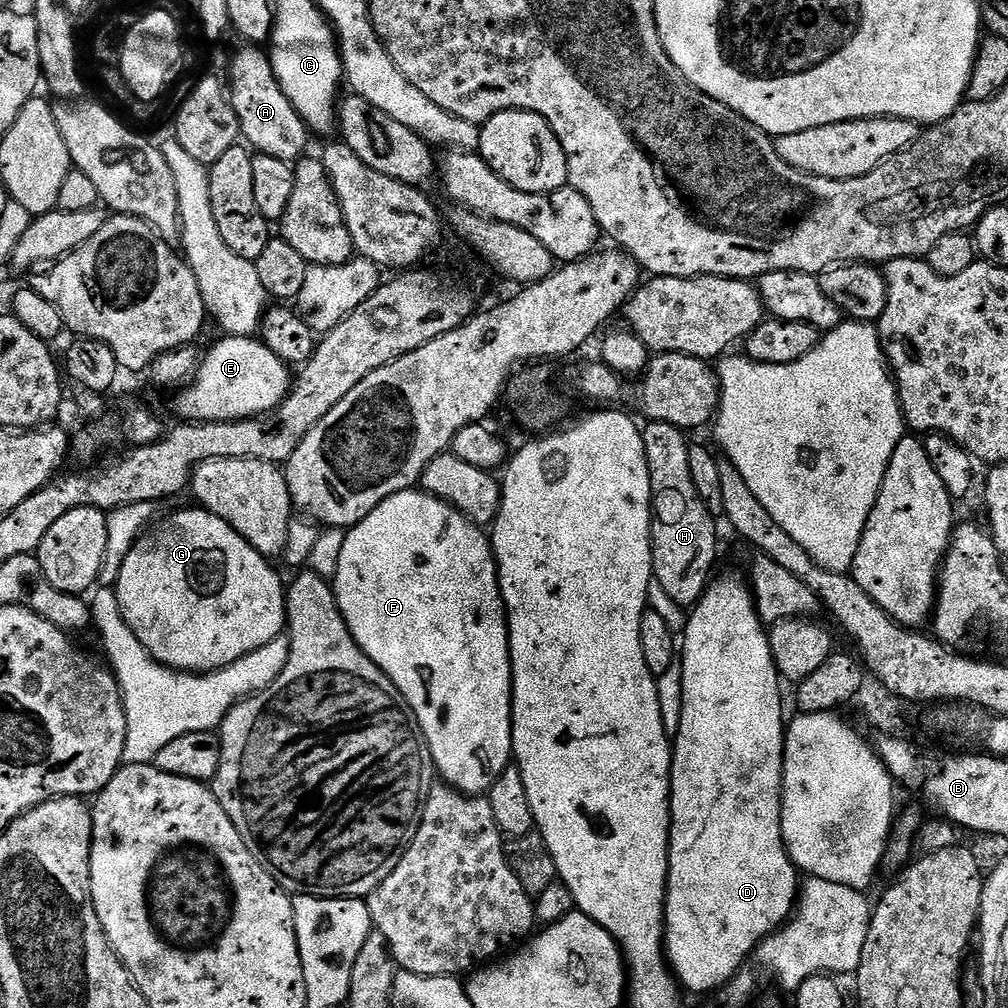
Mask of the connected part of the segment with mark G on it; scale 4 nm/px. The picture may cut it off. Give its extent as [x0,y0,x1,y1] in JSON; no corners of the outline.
[114,506,286,674]

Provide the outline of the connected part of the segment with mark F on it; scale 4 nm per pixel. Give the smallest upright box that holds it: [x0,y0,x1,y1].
[330,490,513,797]

